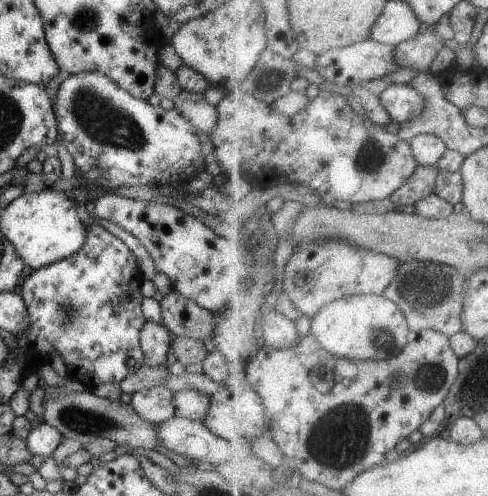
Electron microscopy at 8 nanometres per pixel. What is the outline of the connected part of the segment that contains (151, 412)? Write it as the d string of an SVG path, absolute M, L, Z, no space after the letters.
M166 386L138 391L132 395L132 408L148 422L161 423L174 416L173 392Z

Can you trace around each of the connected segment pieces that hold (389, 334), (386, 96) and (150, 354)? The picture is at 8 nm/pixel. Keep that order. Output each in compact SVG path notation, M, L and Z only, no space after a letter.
M354 295L328 303L313 319L313 334L335 355L358 360L386 360L402 354L411 326L405 310L384 295Z
M394 84L380 98L392 120L402 126L427 112L427 96L412 84Z
M147 320L139 335L139 343L144 351L146 363L164 365L170 350L170 331L163 323Z

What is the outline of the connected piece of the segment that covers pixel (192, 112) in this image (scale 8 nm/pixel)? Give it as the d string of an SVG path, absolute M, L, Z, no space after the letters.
M176 98L171 103L176 107L202 135L213 136L219 123L219 112L216 106L205 102L192 102Z

